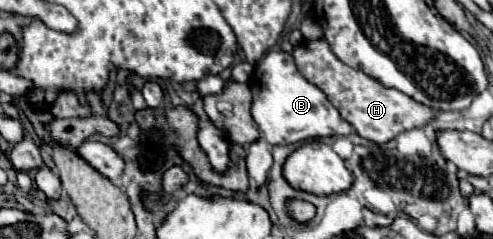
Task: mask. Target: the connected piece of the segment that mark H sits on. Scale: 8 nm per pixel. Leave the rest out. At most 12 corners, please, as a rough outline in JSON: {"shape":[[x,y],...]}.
{"shape":[[321,40],[299,72],[365,140],[423,128],[433,108],[343,64]]}

